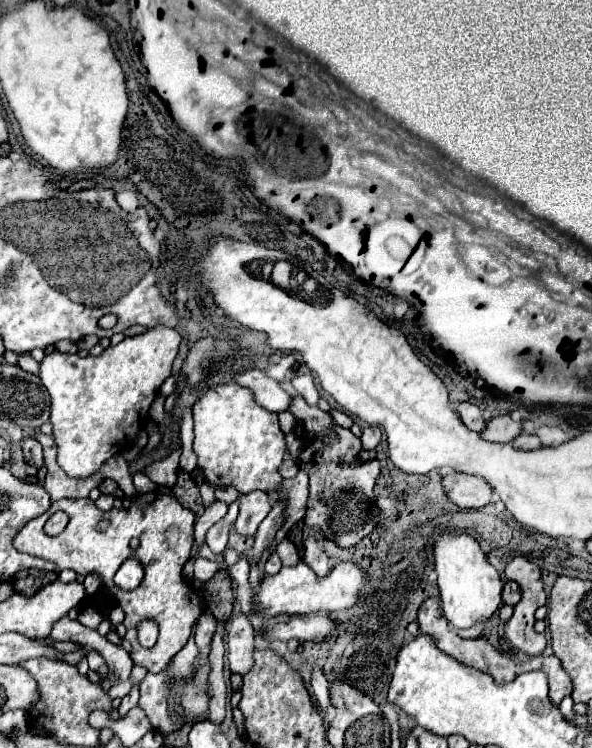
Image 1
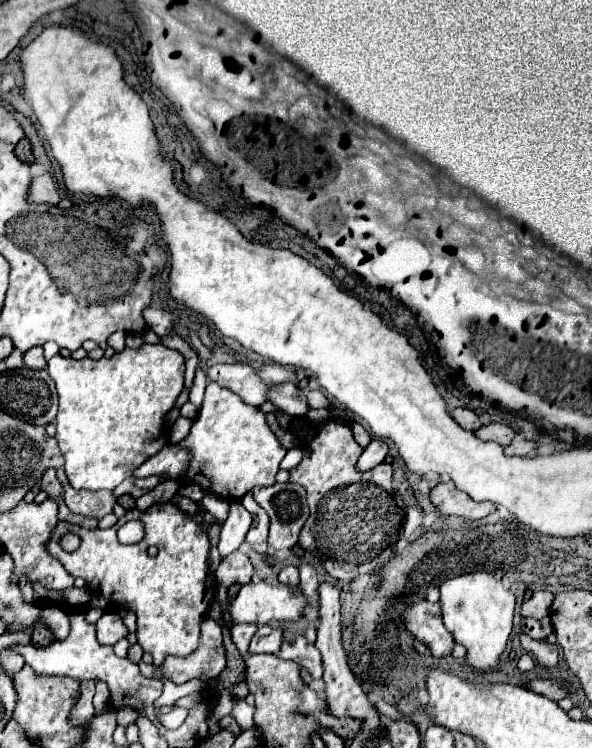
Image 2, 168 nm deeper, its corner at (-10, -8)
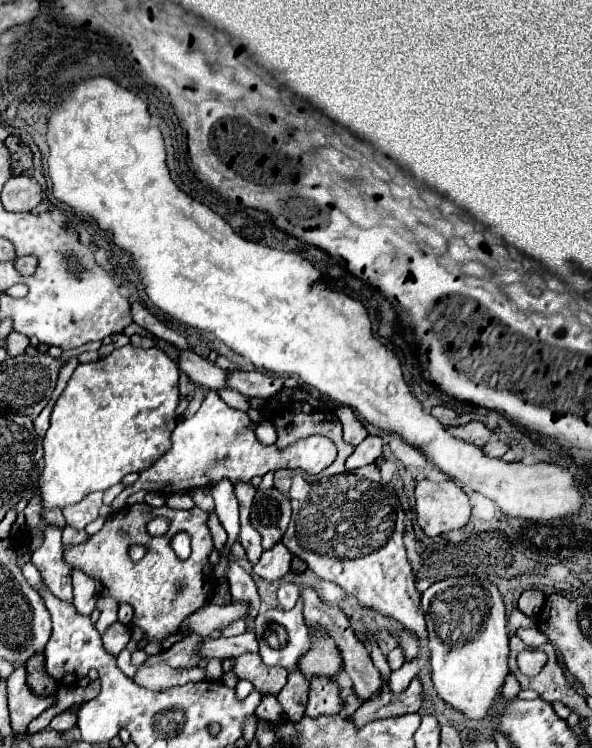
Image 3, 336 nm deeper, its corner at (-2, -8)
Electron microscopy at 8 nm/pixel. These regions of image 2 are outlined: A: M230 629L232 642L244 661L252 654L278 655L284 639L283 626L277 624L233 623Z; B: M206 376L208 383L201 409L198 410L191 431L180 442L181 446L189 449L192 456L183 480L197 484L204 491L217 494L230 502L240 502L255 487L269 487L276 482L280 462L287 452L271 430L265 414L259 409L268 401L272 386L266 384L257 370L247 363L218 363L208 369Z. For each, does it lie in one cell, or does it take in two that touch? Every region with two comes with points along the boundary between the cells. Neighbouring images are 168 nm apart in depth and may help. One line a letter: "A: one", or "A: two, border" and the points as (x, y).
A: two, border (259, 626), (249, 642), (251, 654)
B: two, border (208, 381), (216, 381), (224, 387), (228, 387), (248, 404), (258, 408)

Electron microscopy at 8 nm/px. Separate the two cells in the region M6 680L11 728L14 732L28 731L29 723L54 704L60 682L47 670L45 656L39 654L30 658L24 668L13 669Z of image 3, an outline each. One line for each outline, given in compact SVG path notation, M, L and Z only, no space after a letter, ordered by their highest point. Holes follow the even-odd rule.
M35 654L27 661L24 669L27 674L27 685L32 692L40 697L56 695L60 682L47 670L44 655Z
M18 668L13 669L12 674L6 678L7 682L7 698L8 698L8 711L11 718L10 725L14 732L28 731L29 723L35 718L38 718L44 710L50 708L54 704L56 695L50 697L40 697L29 689L26 682L26 669Z

